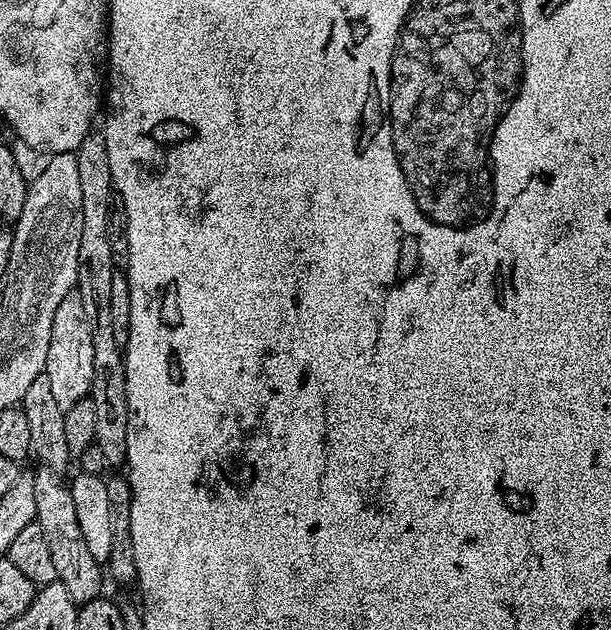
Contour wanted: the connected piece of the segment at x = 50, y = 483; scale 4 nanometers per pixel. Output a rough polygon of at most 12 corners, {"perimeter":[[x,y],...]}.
{"perimeter":[[57,469],[33,473],[33,495],[59,581],[76,606],[103,590]]}

